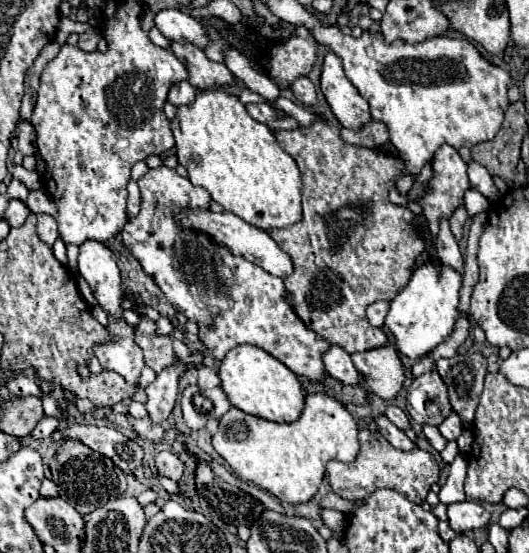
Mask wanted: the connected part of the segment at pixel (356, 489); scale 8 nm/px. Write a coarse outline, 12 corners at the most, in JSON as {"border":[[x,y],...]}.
{"border":[[380,433],[358,435],[352,463],[326,475],[344,499],[388,487],[422,503],[440,469],[428,451],[394,449]]}

